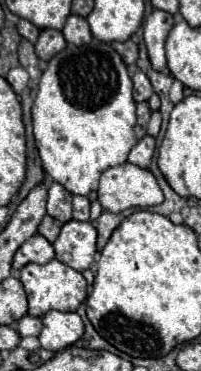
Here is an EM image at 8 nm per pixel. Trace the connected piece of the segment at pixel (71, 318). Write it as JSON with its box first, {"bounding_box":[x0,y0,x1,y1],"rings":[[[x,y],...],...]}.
{"bounding_box":[40,311,84,351],"rings":[[[48,311],[44,317],[44,329],[40,333],[40,345],[48,351],[60,351],[74,345],[84,335],[84,323],[78,313]]]}

